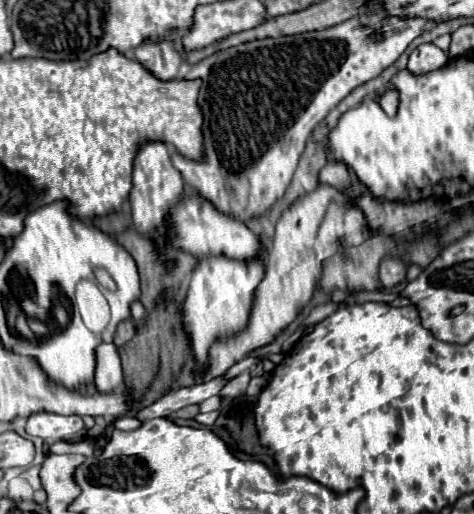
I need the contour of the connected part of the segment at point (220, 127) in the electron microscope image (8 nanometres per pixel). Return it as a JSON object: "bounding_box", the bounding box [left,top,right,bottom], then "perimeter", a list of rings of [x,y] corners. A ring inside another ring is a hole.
{"bounding_box":[173,16,429,222],"perimeter":[[[361,16],[331,26],[321,32],[307,32],[281,38],[263,38],[245,42],[227,50],[219,50],[213,56],[195,64],[187,78],[201,78],[203,86],[199,92],[199,106],[205,114],[203,142],[205,160],[193,162],[181,154],[173,154],[173,164],[181,172],[183,180],[197,190],[197,194],[209,200],[219,212],[233,216],[241,222],[263,216],[279,198],[283,198],[287,186],[291,184],[293,172],[297,168],[299,156],[305,150],[305,142],[313,128],[329,114],[329,110],[339,104],[353,88],[379,76],[387,66],[391,66],[403,50],[415,40],[429,22],[423,18],[385,18],[385,16]],[[371,32],[383,32],[383,42],[371,42]],[[237,184],[243,184],[245,204],[239,208],[241,198],[237,196]]]}

